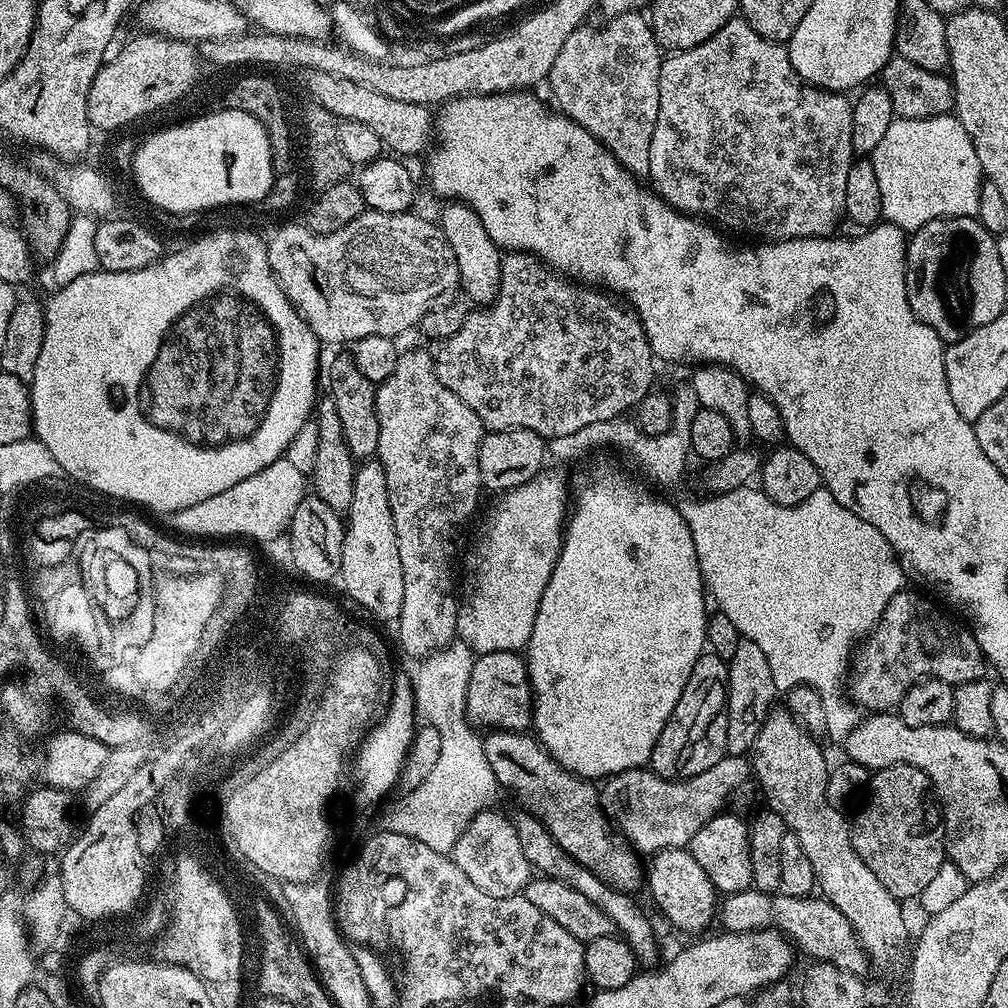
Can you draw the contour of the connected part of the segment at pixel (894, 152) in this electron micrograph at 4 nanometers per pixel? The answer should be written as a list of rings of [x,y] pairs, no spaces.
[[[955,115],[931,116],[930,118],[893,119],[890,130],[882,137],[882,142],[870,153],[870,161],[878,178],[881,190],[881,210],[883,219],[897,224],[905,233],[917,232],[926,222],[941,220],[947,216],[975,216],[978,214],[978,198],[982,173],[978,154],[970,134]]]

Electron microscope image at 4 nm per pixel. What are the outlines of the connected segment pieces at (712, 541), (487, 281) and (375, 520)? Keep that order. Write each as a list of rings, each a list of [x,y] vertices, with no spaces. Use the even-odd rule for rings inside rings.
[[[756,486],[722,492],[708,499],[712,500],[694,498],[691,504],[684,504],[682,516],[686,526],[690,526],[690,538],[694,538],[705,589],[711,599],[716,599],[719,612],[738,626],[741,637],[758,642],[762,654],[766,654],[770,674],[774,674],[777,690],[799,684],[818,690],[826,706],[827,739],[842,742],[862,719],[861,709],[842,691],[850,657],[856,645],[876,627],[890,598],[905,591],[906,577],[900,559],[870,522],[862,522],[854,510],[846,510],[823,486],[814,490],[806,502],[798,502],[798,506],[778,506]]]
[[[448,202],[443,205],[438,223],[442,234],[450,242],[450,250],[454,250],[454,262],[458,264],[460,292],[467,296],[476,306],[487,306],[500,295],[504,278],[504,262],[502,249],[486,234],[486,226],[482,226],[482,218],[474,214],[470,206],[459,202]]]
[[[369,458],[357,467],[352,502],[346,513],[342,562],[338,573],[344,592],[360,608],[380,620],[399,621],[402,610],[402,558],[398,558],[398,534],[390,510],[386,474],[379,459]]]

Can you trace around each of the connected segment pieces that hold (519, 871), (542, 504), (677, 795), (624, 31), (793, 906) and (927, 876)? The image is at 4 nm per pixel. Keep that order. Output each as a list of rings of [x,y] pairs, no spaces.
[[[494,811],[478,813],[466,826],[450,855],[458,870],[462,870],[478,890],[486,890],[486,894],[494,894],[494,898],[519,896],[533,879],[534,869],[526,854],[522,854],[522,842],[518,842],[515,823]]]
[[[540,471],[522,486],[497,495],[488,508],[480,533],[472,545],[467,545],[462,556],[462,591],[458,596],[456,609],[456,635],[464,640],[474,653],[520,652],[527,649],[530,634],[542,602],[542,594],[552,577],[560,547],[564,544],[566,517],[570,512],[568,484],[560,472]]]
[[[725,754],[710,770],[702,770],[702,774],[685,776],[678,780],[667,780],[647,767],[631,768],[619,772],[617,776],[607,777],[600,788],[600,803],[604,815],[614,825],[615,831],[627,840],[637,853],[655,854],[667,848],[687,849],[691,845],[694,834],[710,822],[710,818],[721,815],[729,807],[732,792],[750,780],[750,760],[747,755],[733,756]]]
[[[639,11],[621,12],[613,15],[600,28],[592,28],[590,24],[581,25],[578,34],[562,45],[546,81],[559,104],[559,111],[594,134],[596,140],[612,151],[616,161],[633,174],[647,173],[650,166],[650,138],[654,138],[654,122],[658,122],[658,94],[663,64],[662,49],[653,37],[651,23],[640,15]]]
[[[755,890],[734,892],[723,897],[724,905],[721,908],[719,905],[718,920],[724,923],[724,932],[756,932],[760,928],[782,932],[799,951],[801,948],[806,955],[812,956],[808,958],[813,961],[830,962],[842,970],[863,977],[864,971],[870,968],[870,961],[850,922],[846,922],[846,914],[842,914],[842,910],[835,908],[828,900],[815,900],[814,897],[812,894],[786,896]]]
[[[909,764],[877,768],[871,773],[866,792],[868,797],[850,824],[858,858],[874,870],[878,884],[886,886],[897,900],[920,897],[938,874],[938,866],[946,862],[942,812],[928,775]]]

